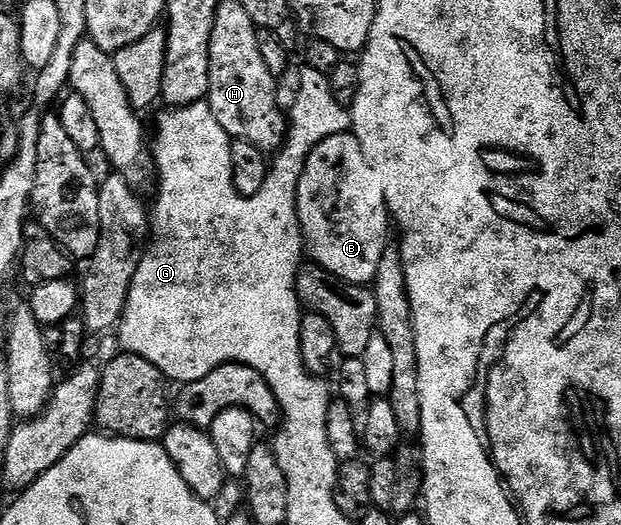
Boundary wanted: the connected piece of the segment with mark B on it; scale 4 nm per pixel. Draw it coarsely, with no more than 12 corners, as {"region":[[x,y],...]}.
{"region":[[352,132],[297,178],[308,256],[353,285],[390,244],[383,183]]}

